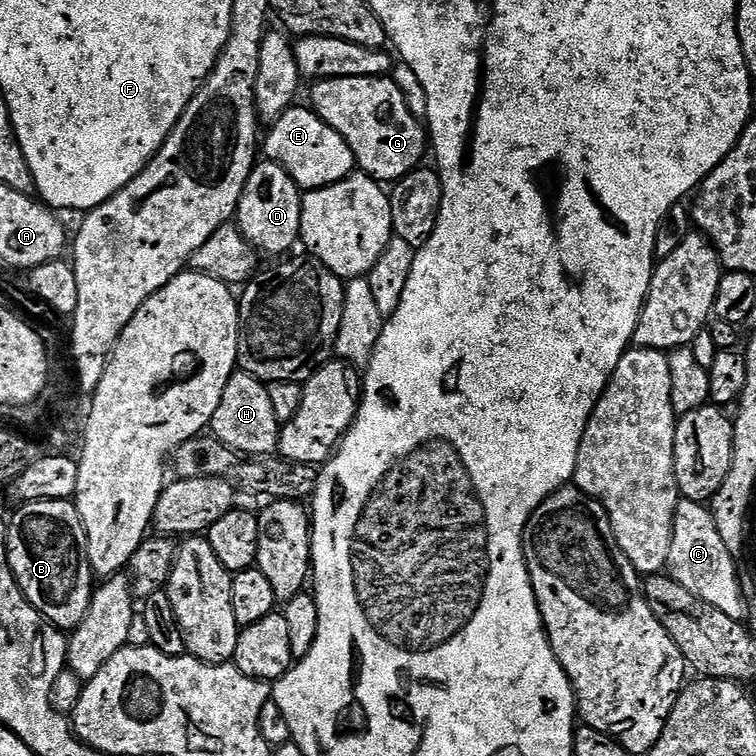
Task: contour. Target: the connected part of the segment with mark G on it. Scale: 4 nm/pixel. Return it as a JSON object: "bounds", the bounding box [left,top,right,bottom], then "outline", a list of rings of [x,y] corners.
{"bounds":[311,76,430,182],"outline":[[[343,76],[317,80],[311,86],[312,111],[346,138],[363,175],[377,182],[395,182],[423,161],[420,159],[430,144],[425,125],[406,106],[402,90],[388,76]]]}

